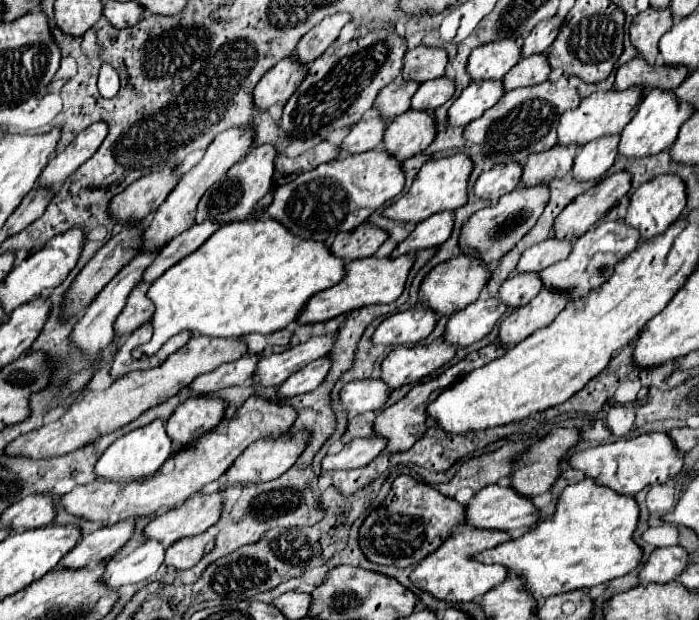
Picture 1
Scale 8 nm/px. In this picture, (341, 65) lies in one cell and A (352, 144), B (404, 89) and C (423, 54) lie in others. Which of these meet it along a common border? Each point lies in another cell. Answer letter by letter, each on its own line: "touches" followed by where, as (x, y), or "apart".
A: touches (361, 117)
B: touches (381, 89)
C: touches (402, 64)

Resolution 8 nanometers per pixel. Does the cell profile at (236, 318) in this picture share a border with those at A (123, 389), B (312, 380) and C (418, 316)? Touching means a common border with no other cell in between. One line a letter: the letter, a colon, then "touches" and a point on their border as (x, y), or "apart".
A: touches (215, 337)
B: apart
C: apart

